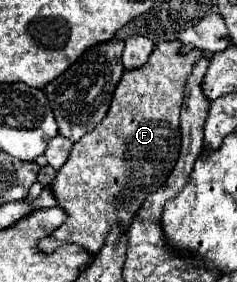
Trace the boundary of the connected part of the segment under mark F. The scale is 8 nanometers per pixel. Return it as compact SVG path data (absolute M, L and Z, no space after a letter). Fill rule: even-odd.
M180 41L160 43L154 47L144 69L136 69L136 73L124 73L124 77L120 79L120 85L116 87L110 111L104 117L104 121L92 133L84 135L78 143L74 143L68 161L60 167L52 183L54 197L58 205L66 209L68 219L60 229L56 229L56 233L52 233L50 237L38 243L40 251L54 253L60 245L78 243L86 247L92 255L96 255L102 249L110 227L114 223L128 227L132 217L144 203L144 199L150 193L154 193L160 185L164 185L180 155L182 135L178 127L178 117L180 117L180 107L184 97L184 85L188 75L192 73L192 67L202 57L202 51L180 53L180 49L182 49Z

